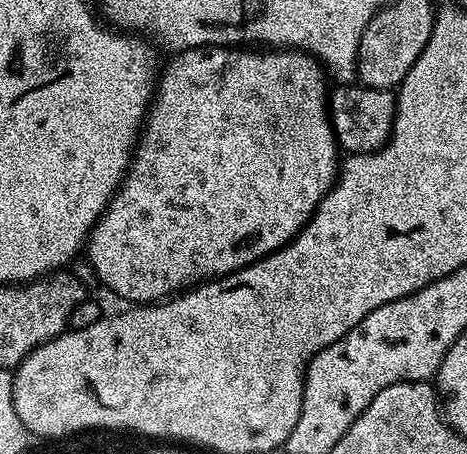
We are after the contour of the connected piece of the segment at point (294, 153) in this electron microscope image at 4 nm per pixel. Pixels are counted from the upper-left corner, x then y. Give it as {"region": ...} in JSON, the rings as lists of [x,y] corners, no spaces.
{"region":[[[210,46],[187,48],[176,53],[169,65],[162,67],[155,85],[155,99],[143,121],[141,134],[133,150],[129,171],[121,182],[105,213],[89,231],[87,253],[89,264],[97,276],[117,296],[129,300],[130,305],[140,306],[160,302],[182,290],[188,290],[204,281],[219,276],[230,276],[241,268],[251,266],[264,256],[278,252],[289,243],[317,211],[319,202],[326,196],[339,171],[339,141],[329,119],[326,69],[320,60],[307,52],[296,50],[242,50],[237,46]]]}

